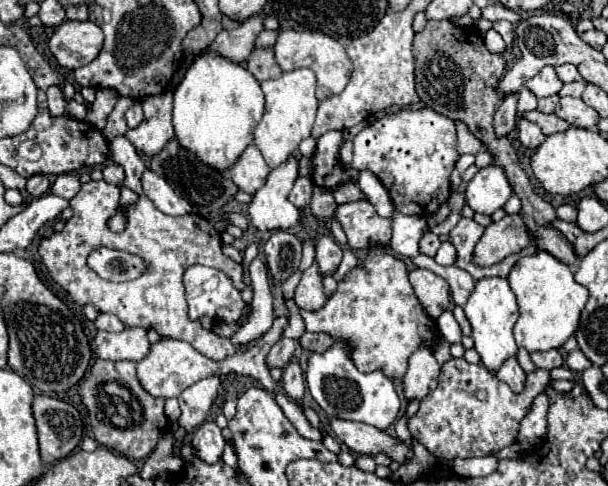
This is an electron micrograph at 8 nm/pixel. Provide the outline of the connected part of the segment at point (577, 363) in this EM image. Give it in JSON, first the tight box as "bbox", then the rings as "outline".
{"bbox":[566,349,592,371],"outline":[[[576,349],[576,351],[568,353],[566,365],[568,365],[572,371],[584,371],[584,369],[588,369],[592,363],[588,361],[588,357],[584,357],[584,353],[580,353],[580,349]]]}

